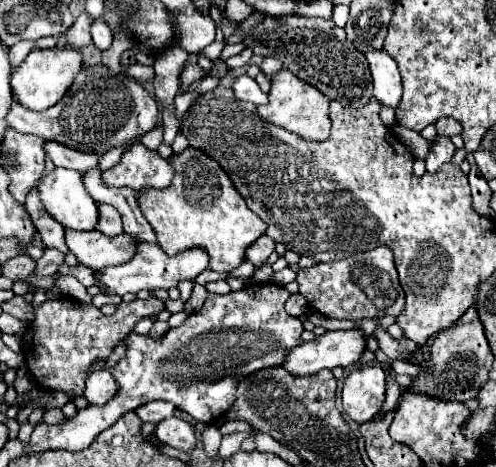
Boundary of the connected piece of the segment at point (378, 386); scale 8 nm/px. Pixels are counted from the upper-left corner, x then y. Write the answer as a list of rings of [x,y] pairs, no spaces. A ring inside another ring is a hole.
[[[365,366],[353,370],[343,386],[343,408],[357,424],[369,422],[385,402],[385,370]]]

